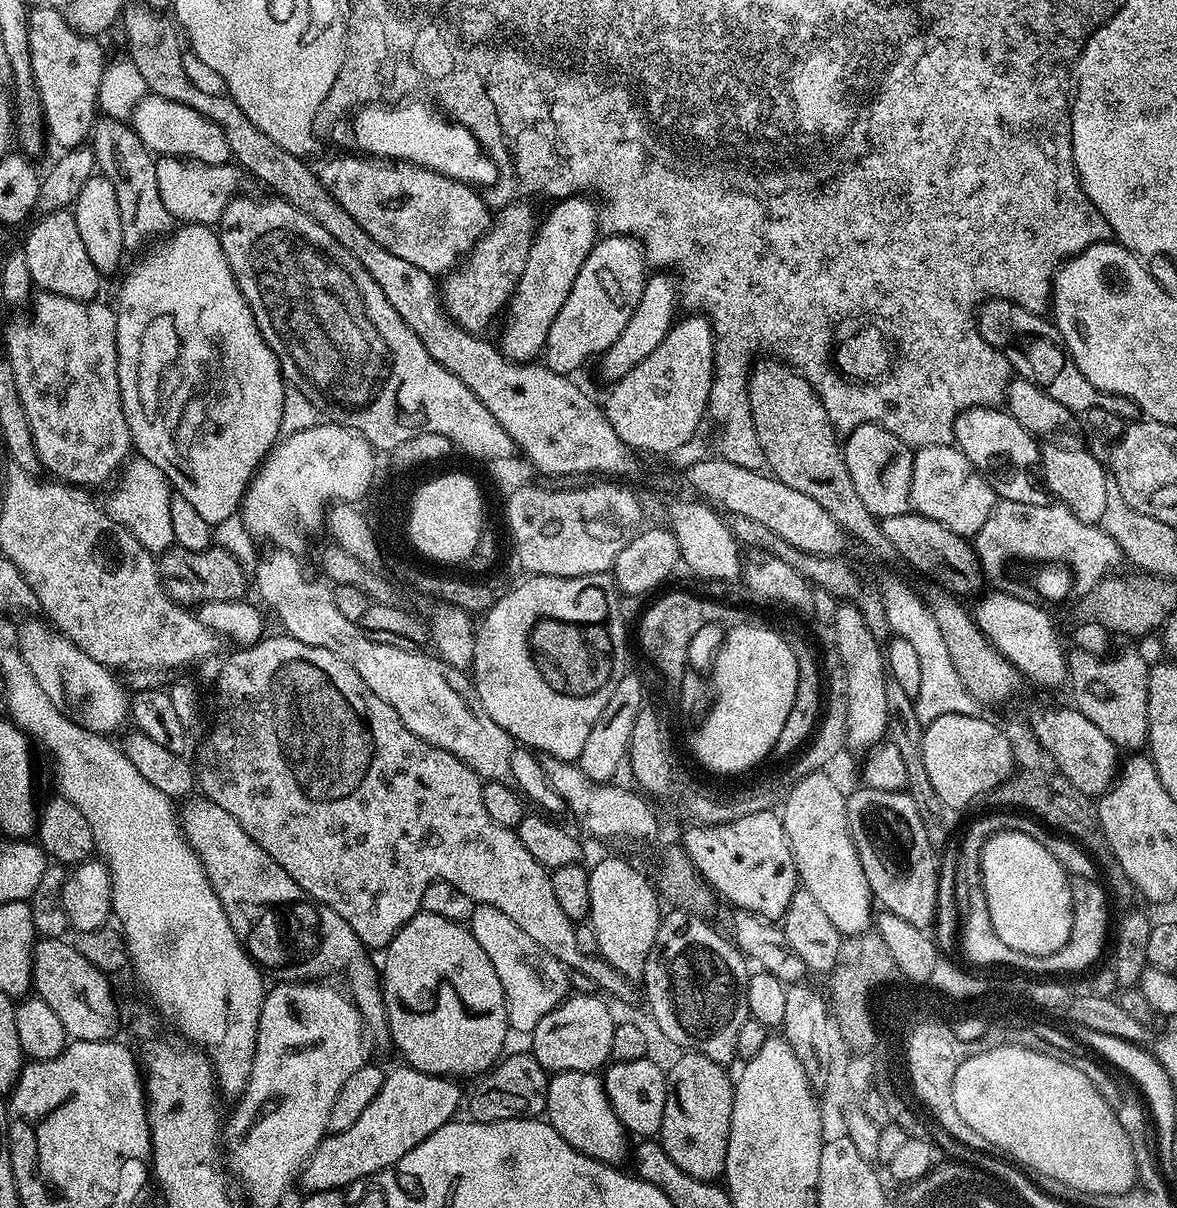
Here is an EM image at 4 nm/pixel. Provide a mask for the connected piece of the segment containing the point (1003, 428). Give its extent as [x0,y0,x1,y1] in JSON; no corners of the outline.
[952,406,1049,504]

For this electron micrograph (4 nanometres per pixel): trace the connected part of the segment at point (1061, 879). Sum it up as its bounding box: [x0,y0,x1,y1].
[980,830,1072,956]

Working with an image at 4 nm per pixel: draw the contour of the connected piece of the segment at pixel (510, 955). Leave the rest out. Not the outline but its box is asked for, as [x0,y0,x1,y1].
[470,904,569,1033]

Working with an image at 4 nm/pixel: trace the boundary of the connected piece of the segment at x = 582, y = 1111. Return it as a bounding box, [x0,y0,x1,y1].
[546,1072,630,1166]

